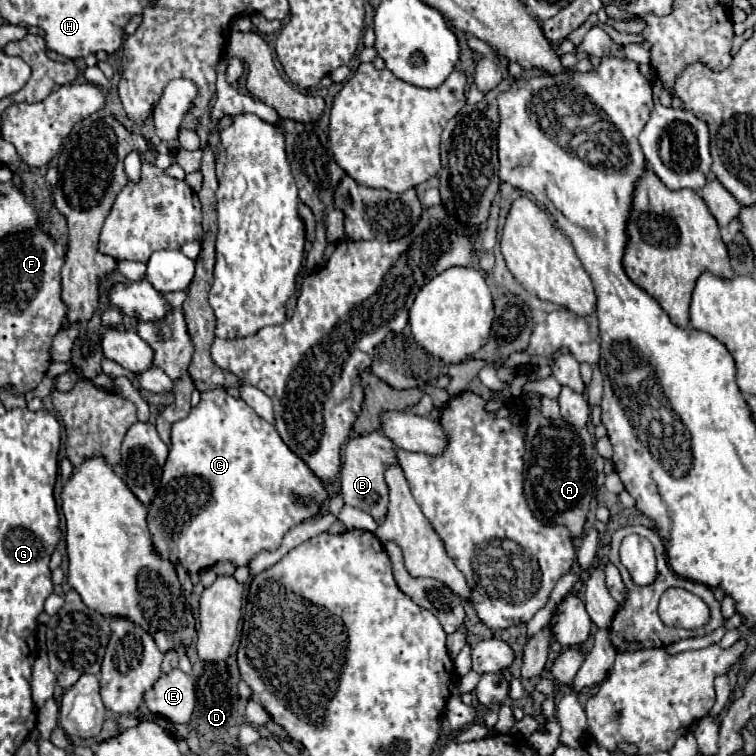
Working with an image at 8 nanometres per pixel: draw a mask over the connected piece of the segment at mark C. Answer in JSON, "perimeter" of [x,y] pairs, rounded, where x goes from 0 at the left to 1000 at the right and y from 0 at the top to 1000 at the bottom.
{"perimeter":[[[294,512],[291,515],[280,515],[280,517],[270,517],[267,520],[267,528],[259,538],[251,541],[251,546],[233,557],[228,562],[228,581],[225,581],[225,602],[217,612],[217,623],[214,623],[214,631],[212,631],[212,647],[209,652],[204,655],[204,660],[198,663],[196,668],[196,700],[198,700],[198,708],[201,708],[201,724],[209,734],[214,734],[217,739],[222,739],[228,747],[241,747],[251,761],[254,758],[265,758],[267,753],[275,753],[280,750],[283,745],[288,742],[304,742],[310,750],[317,750],[317,747],[328,747],[331,739],[347,729],[347,726],[354,726],[354,729],[362,729],[370,724],[373,718],[373,710],[386,700],[392,697],[394,692],[421,681],[426,665],[431,663],[434,652],[431,652],[431,644],[429,639],[407,620],[407,615],[402,615],[402,610],[397,610],[397,604],[392,604],[381,589],[376,589],[376,583],[370,581],[365,565],[354,557],[349,557],[347,552],[339,549],[339,544],[333,538],[328,538],[320,528],[310,528],[307,522],[302,522]]]}

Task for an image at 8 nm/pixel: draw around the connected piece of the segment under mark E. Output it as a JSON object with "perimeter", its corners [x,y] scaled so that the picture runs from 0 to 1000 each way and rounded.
{"perimeter":[[[235,882],[228,885],[225,890],[212,890],[209,901],[190,917],[190,933],[206,943],[214,946],[230,956],[249,956],[259,933],[259,914],[257,914],[257,901],[251,893],[241,890]]]}

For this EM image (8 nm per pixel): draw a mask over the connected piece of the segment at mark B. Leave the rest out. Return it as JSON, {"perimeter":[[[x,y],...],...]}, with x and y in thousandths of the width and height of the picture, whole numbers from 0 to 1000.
{"perimeter":[[[492,570],[487,575],[471,575],[455,591],[455,615],[450,623],[452,660],[458,668],[466,668],[476,676],[489,679],[500,692],[511,684],[513,642],[508,636],[508,620],[516,612],[524,612],[524,597],[521,597],[519,583],[513,583],[513,578],[508,578],[505,570]]]}

